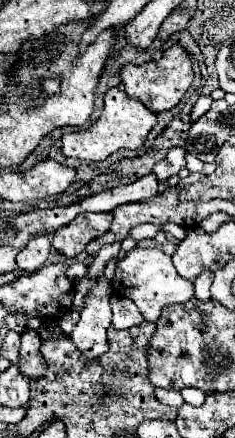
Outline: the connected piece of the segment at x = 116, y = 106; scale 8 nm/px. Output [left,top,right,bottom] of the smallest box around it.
[62,88,156,160]

